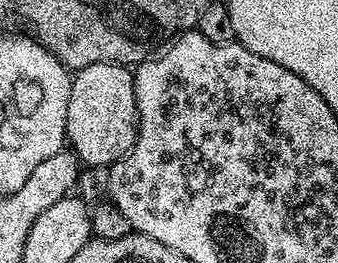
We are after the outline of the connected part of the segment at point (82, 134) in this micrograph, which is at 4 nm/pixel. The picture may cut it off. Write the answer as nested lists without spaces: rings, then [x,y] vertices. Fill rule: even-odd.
[[[90,63],[90,67],[75,70],[70,87],[70,103],[66,107],[66,141],[71,152],[84,165],[107,165],[122,160],[134,147],[140,116],[136,114],[134,73],[127,65],[114,63]]]

